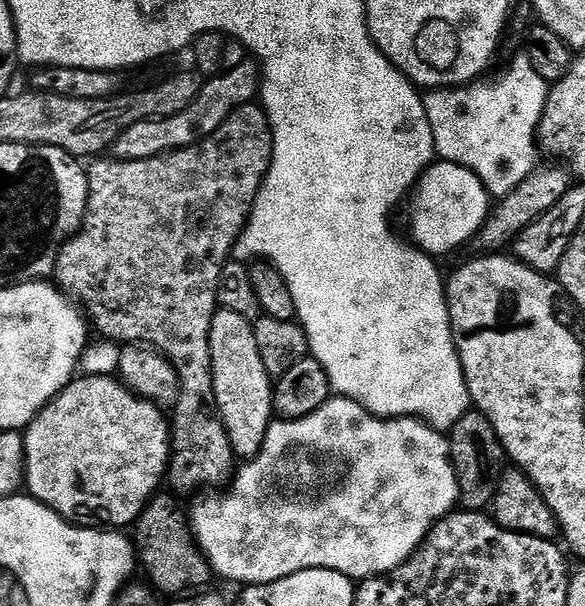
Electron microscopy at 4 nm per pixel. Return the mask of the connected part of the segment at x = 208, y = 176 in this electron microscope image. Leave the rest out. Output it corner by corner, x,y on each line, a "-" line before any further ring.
259,103
243,104
209,140
204,140
201,144
195,144
193,148
182,148
179,152
168,152
165,156
155,156
145,160
107,159
97,159
95,161
97,164
90,168
88,172
89,216
83,230
73,236
60,249
60,257
56,259
54,280
69,297
79,301
87,319
90,321
91,327
95,331
97,328
100,331
99,335
103,339
119,342
124,346
147,346
162,353
174,366
174,370
180,379
180,397
174,409
176,417
171,417
170,420
170,459
166,480
169,485
172,483
170,488
173,493
185,494
184,492
192,492
191,494
196,494
201,490
209,489
211,486
223,485
220,484
223,480
224,483
231,481
234,469
238,464
238,457
232,451
232,443
228,437
228,431
220,417
220,407
214,390
210,338
212,337
212,323
220,304
220,279
224,273
224,268
233,259
236,244
239,243
240,236
243,235
245,228
248,226
248,221
252,218
252,208
255,207
260,189
264,186
264,179
266,179
269,170
272,168
272,124

